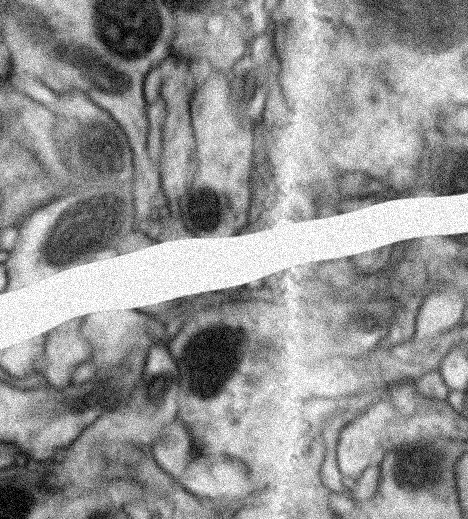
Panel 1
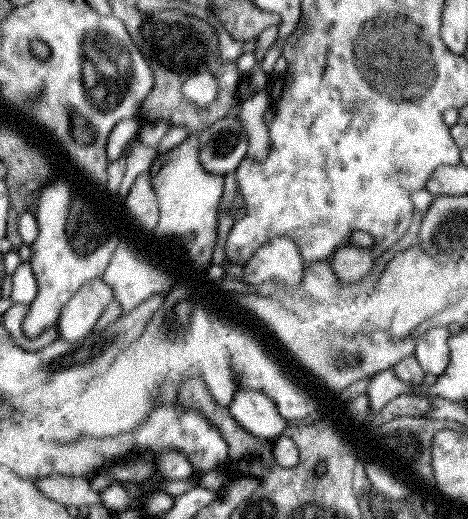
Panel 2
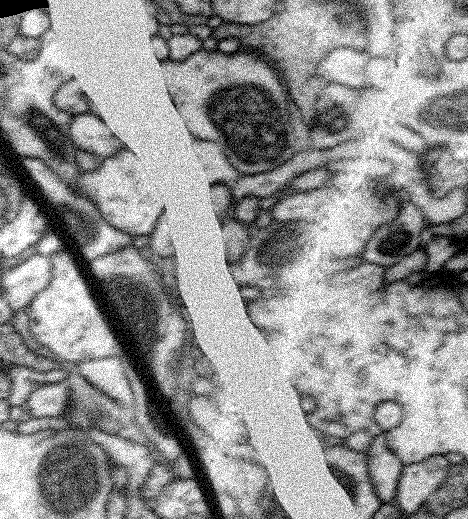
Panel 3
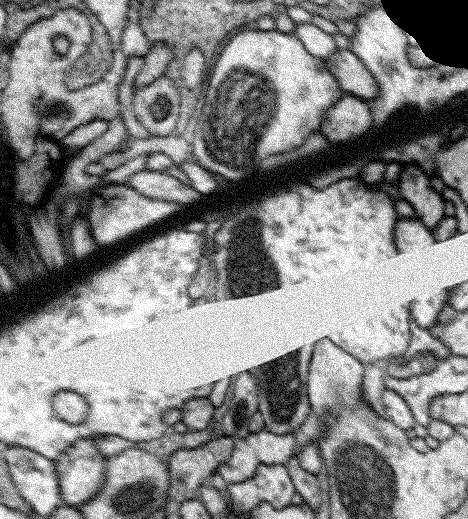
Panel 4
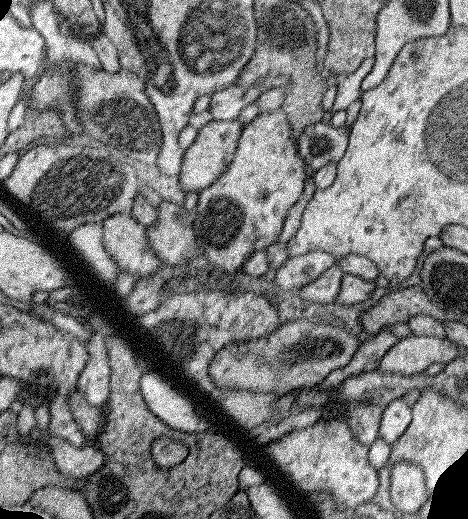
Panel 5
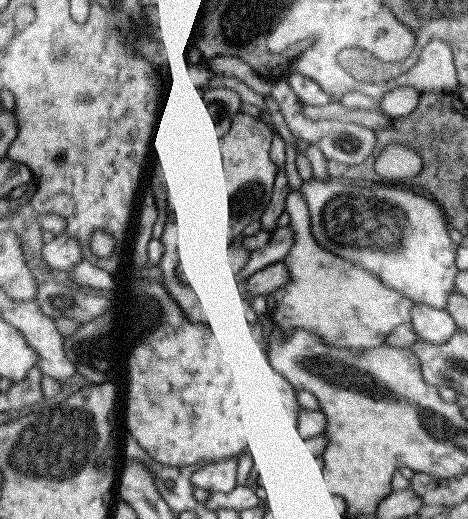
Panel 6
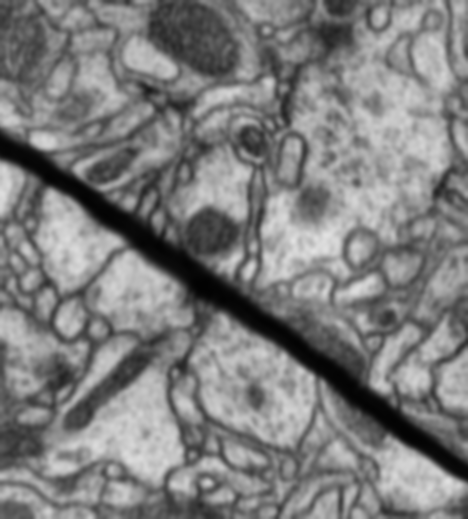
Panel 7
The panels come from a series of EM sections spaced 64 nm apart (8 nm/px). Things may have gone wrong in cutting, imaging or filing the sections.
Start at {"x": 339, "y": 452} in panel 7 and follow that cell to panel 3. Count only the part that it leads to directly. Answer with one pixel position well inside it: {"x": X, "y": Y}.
{"x": 54, "y": 400}

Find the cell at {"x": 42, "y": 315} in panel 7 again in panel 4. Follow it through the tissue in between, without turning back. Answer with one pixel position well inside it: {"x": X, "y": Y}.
{"x": 351, "y": 74}

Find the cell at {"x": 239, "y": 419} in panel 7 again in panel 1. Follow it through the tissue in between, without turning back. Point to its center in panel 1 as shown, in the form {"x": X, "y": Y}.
{"x": 247, "y": 410}

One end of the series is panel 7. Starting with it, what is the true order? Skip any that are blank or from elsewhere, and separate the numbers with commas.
7, 6, 4, 3, 2, 1, 5

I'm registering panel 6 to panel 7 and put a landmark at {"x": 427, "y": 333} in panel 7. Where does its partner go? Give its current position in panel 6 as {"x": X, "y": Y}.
{"x": 4, "y": 315}

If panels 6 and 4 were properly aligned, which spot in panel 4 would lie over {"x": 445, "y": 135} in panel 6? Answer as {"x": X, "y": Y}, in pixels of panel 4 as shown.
{"x": 175, "y": 14}

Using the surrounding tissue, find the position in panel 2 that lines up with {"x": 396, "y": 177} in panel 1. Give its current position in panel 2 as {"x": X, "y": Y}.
{"x": 378, "y": 231}

